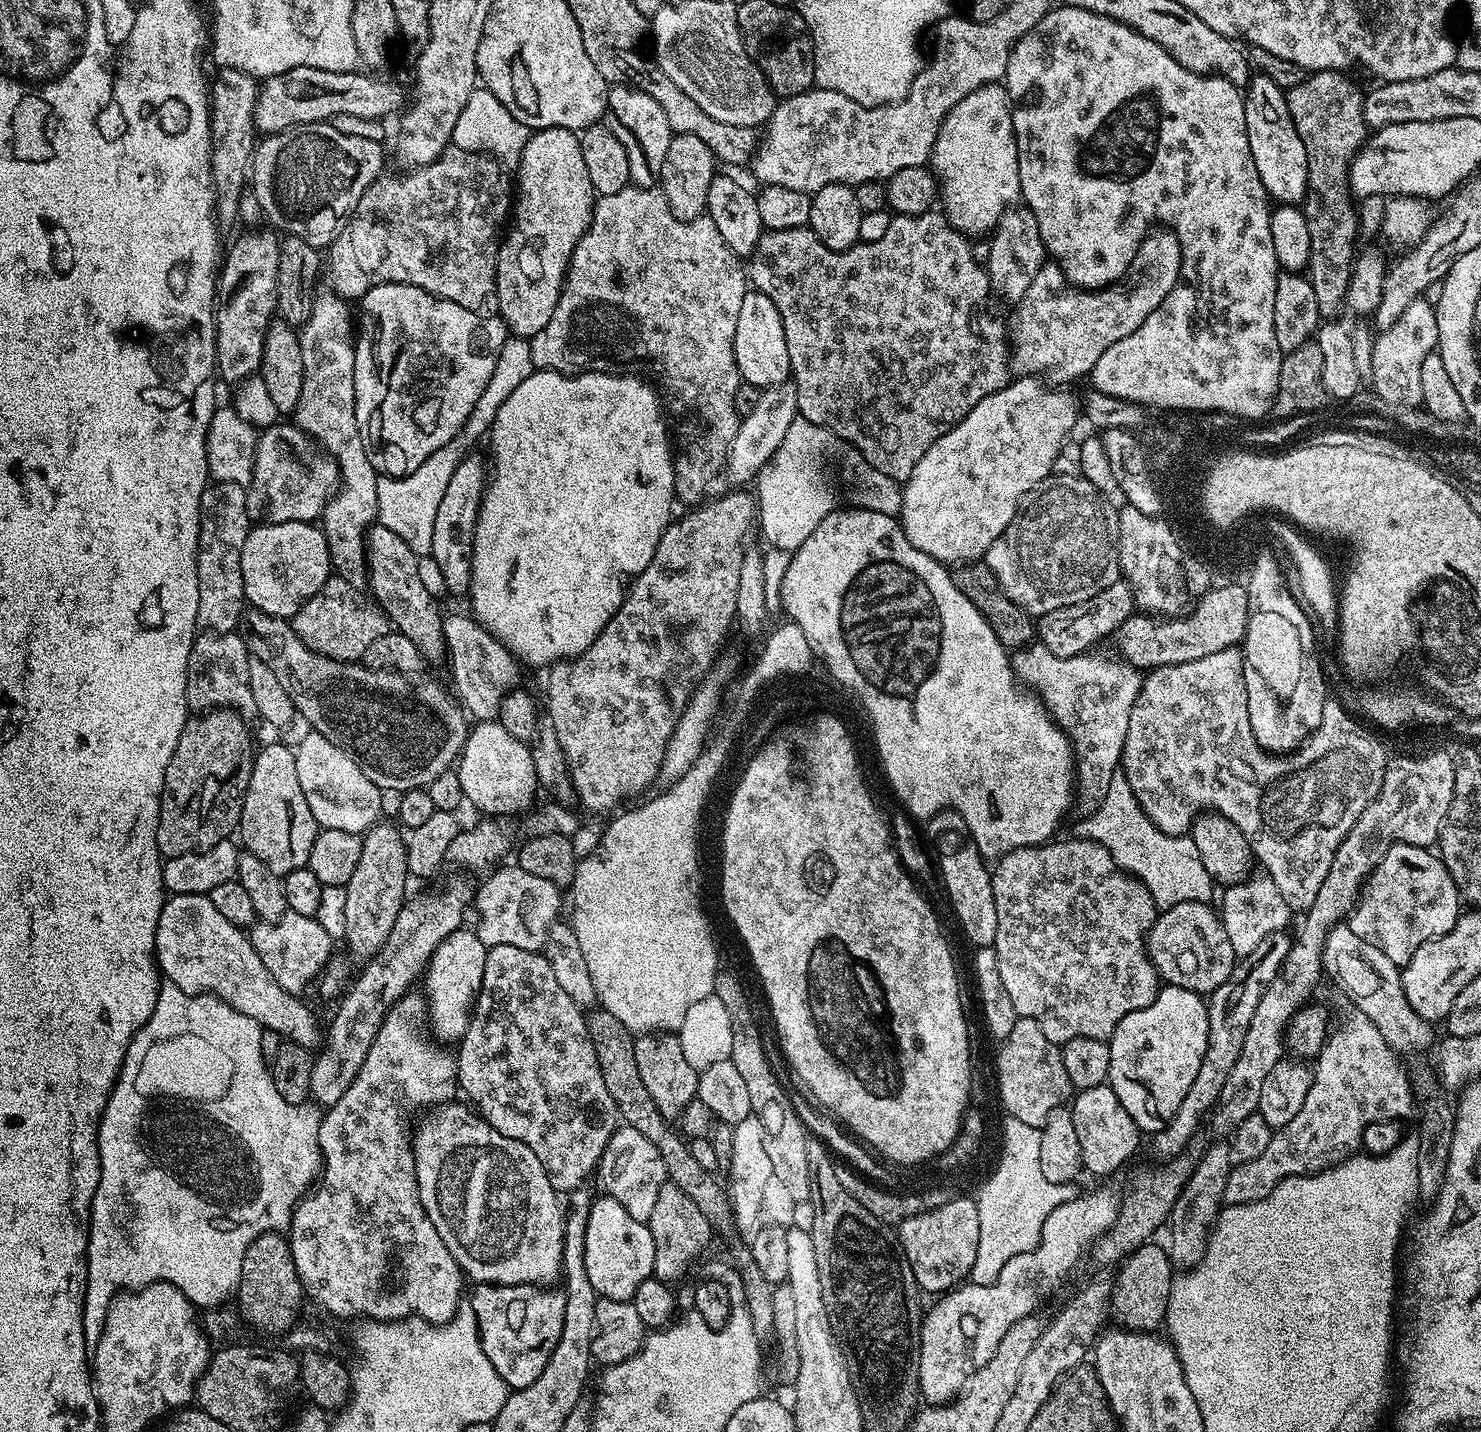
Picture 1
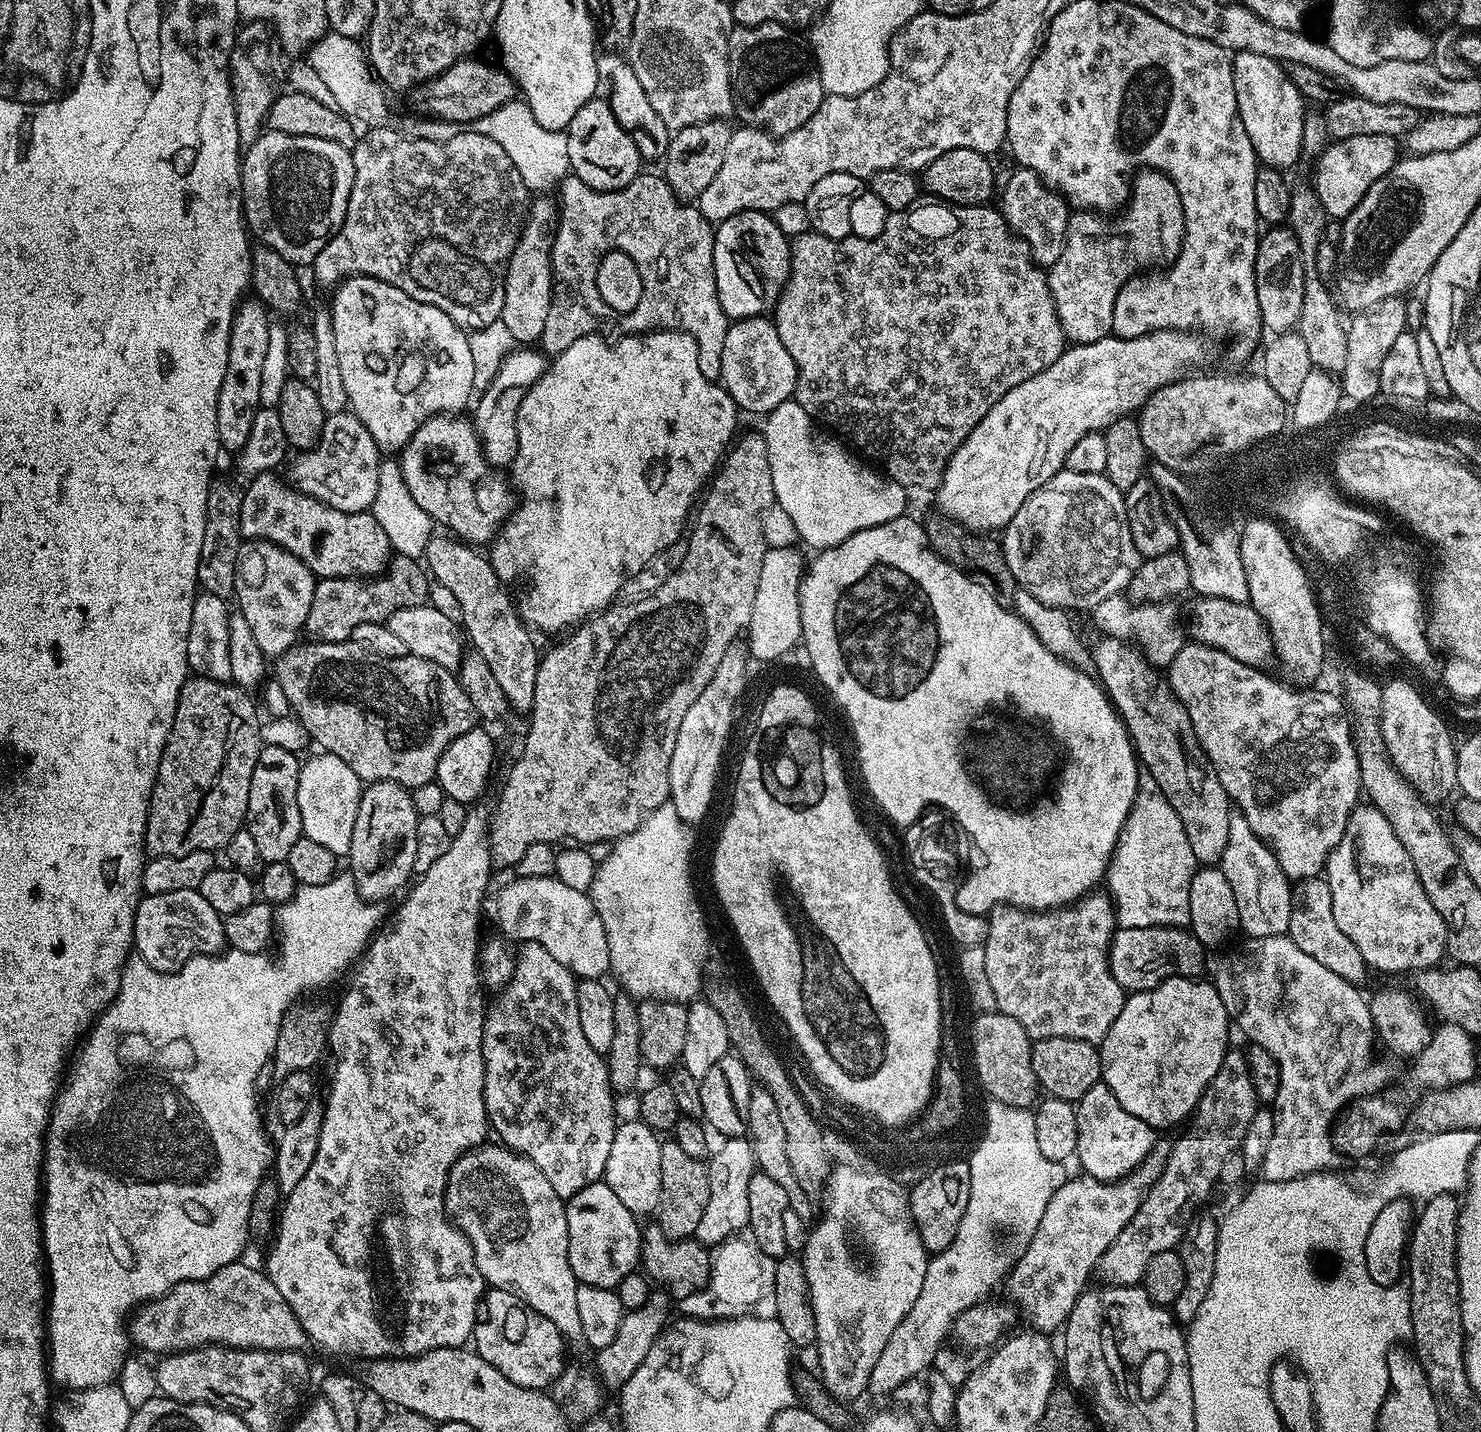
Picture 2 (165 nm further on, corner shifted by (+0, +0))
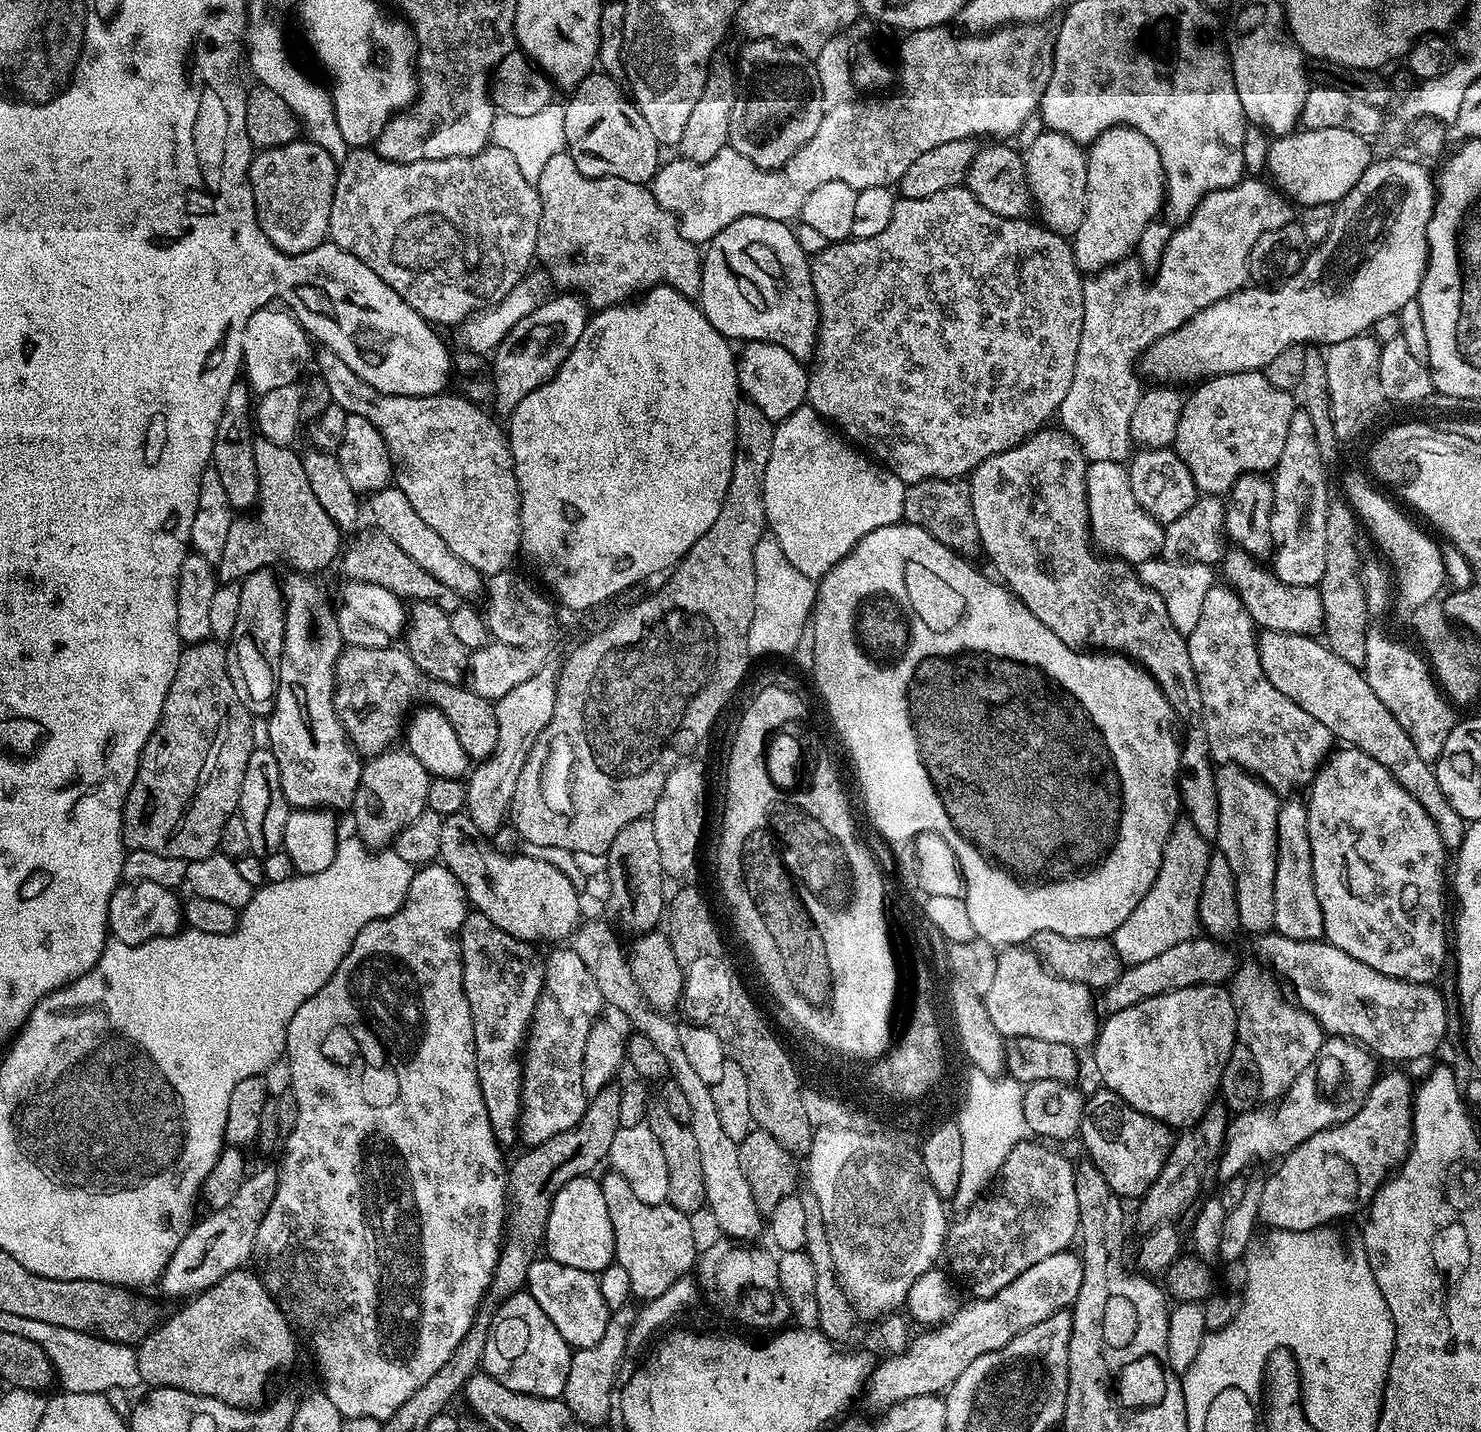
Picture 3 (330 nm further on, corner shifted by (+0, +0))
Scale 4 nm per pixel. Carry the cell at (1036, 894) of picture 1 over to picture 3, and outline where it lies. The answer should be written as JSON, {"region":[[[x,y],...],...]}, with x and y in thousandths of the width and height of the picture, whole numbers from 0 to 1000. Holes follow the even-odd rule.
{"region":[[[681,661],[673,667],[674,675],[671,677],[668,691],[664,696],[666,708],[668,708],[668,714],[671,714],[671,719],[680,725],[704,725],[706,728],[717,728],[717,730],[722,730],[727,733],[737,733],[741,723],[741,707],[739,700],[738,691],[733,687],[722,686],[716,682],[711,682],[706,674],[702,672],[702,668],[691,661]]]}

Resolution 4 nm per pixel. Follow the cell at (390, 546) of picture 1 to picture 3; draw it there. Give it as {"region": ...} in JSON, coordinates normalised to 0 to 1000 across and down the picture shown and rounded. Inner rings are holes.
{"region":[[[178,306],[172,307],[172,328],[174,331],[174,345],[173,346],[172,351],[173,361],[167,360],[170,359],[162,359],[155,365],[155,371],[153,373],[153,381],[150,383],[150,390],[144,397],[145,402],[147,403],[149,408],[163,406],[165,402],[172,399],[173,397],[178,397],[179,395],[183,395],[184,388],[190,388],[195,394],[194,395],[195,397],[203,401],[214,401],[213,399],[217,399],[224,390],[225,393],[230,388],[231,379],[230,380],[230,374],[231,374],[231,370],[223,362],[223,359],[220,359],[220,356],[217,356],[217,353],[215,353],[215,348],[212,348],[212,342],[209,342],[209,337],[207,337],[207,328],[205,328],[203,316],[202,315],[200,316],[200,314],[199,312],[188,311],[188,309],[182,309]]]}

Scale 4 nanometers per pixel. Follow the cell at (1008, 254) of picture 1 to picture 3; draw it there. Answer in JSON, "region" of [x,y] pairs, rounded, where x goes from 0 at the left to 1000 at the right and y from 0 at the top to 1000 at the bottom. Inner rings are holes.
{"region":[[[702,91],[695,99],[694,106],[692,105],[691,110],[697,142],[701,151],[702,148],[702,156],[717,166],[726,165],[728,158],[731,158],[731,149],[733,149],[735,110],[733,104],[718,92]]]}

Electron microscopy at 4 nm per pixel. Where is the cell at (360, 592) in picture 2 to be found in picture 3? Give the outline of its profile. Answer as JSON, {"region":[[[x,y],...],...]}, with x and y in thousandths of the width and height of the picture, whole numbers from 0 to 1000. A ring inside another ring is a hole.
{"region":[[[253,367],[248,368],[246,369],[244,368],[240,372],[241,374],[238,376],[238,381],[236,383],[234,381],[229,389],[228,395],[230,394],[230,397],[233,399],[235,405],[246,405],[253,406],[255,409],[261,409],[261,412],[263,412],[273,420],[290,420],[296,422],[301,428],[311,424],[312,417],[304,409],[301,409],[298,405],[293,404],[293,401],[288,401],[288,398],[285,398],[285,395],[282,395],[282,392],[280,392],[280,390],[276,390],[261,373],[258,373],[258,370],[255,370]]]}

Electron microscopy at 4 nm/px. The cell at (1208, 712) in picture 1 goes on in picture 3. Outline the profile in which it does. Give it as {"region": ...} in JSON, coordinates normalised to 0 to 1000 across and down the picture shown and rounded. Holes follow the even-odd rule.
{"region":[[[819,409],[812,420],[812,429],[809,437],[801,442],[804,462],[806,462],[806,471],[809,473],[809,482],[812,482],[812,508],[816,513],[816,521],[822,534],[835,534],[857,547],[860,553],[870,554],[872,550],[880,551],[885,548],[889,537],[897,530],[901,522],[899,510],[890,504],[879,493],[871,490],[868,485],[858,479],[858,473],[852,468],[849,459],[849,439],[845,429],[841,426],[839,418],[836,418],[834,411]]]}

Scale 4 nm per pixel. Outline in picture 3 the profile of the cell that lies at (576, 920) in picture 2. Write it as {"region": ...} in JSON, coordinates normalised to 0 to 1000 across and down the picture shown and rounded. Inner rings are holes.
{"region":[[[400,642],[392,645],[388,649],[388,653],[386,654],[385,661],[390,666],[390,669],[393,669],[393,672],[396,673],[396,677],[398,677],[398,680],[401,682],[401,686],[404,686],[404,691],[406,694],[409,702],[411,705],[417,704],[425,714],[427,715],[429,720],[431,723],[439,725],[439,728],[442,728],[442,731],[447,736],[447,739],[450,739],[451,742],[451,748],[453,753],[458,756],[458,758],[460,758],[460,761],[463,764],[463,767],[466,772],[466,787],[469,792],[469,797],[471,797],[471,809],[474,811],[474,823],[477,825],[477,844],[481,846],[481,849],[483,851],[483,855],[487,858],[490,864],[494,865],[497,867],[508,867],[512,860],[515,860],[515,847],[512,845],[512,842],[509,839],[509,834],[506,834],[506,828],[504,825],[504,820],[501,820],[501,811],[498,811],[499,798],[496,795],[492,795],[490,788],[488,787],[488,783],[485,781],[485,775],[482,772],[482,764],[481,763],[481,758],[474,756],[474,752],[466,744],[463,736],[460,734],[460,725],[459,724],[459,715],[454,713],[454,711],[452,707],[445,707],[442,703],[439,703],[439,700],[435,698],[435,695],[431,691],[431,686],[428,686],[428,680],[424,674],[424,668],[420,663],[416,660],[416,655],[413,649],[408,645]]]}

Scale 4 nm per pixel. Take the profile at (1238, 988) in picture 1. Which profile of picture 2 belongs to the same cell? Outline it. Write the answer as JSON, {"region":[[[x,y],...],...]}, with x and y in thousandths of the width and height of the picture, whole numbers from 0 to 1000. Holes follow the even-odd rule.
{"region":[[[781,795],[781,800],[764,820],[756,824],[742,824],[734,820],[725,821],[718,828],[712,831],[712,837],[706,841],[704,853],[698,859],[697,867],[683,883],[680,892],[680,907],[695,922],[699,929],[710,932],[721,924],[722,915],[728,909],[730,902],[735,899],[735,894],[741,888],[744,876],[760,859],[760,853],[768,848],[768,842],[782,825],[790,809],[792,797]]]}

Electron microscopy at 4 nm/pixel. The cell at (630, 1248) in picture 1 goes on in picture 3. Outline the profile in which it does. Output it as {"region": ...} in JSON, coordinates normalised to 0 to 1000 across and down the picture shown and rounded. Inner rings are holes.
{"region":[[[400,821],[388,823],[382,825],[377,834],[374,834],[373,841],[370,843],[367,871],[369,879],[379,884],[388,884],[388,887],[404,890],[415,882],[415,858],[412,856],[412,849],[409,848],[409,838],[406,837],[404,823]]]}

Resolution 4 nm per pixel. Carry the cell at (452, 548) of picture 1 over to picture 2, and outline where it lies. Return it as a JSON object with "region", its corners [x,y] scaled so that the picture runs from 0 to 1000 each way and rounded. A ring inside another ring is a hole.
{"region":[[[348,242],[336,256],[333,266],[321,277],[321,288],[318,288],[317,293],[321,298],[325,314],[333,327],[340,328],[347,323],[350,317],[350,286],[358,270],[361,270],[361,267],[366,264],[368,256],[369,249],[367,245],[359,242]]]}

